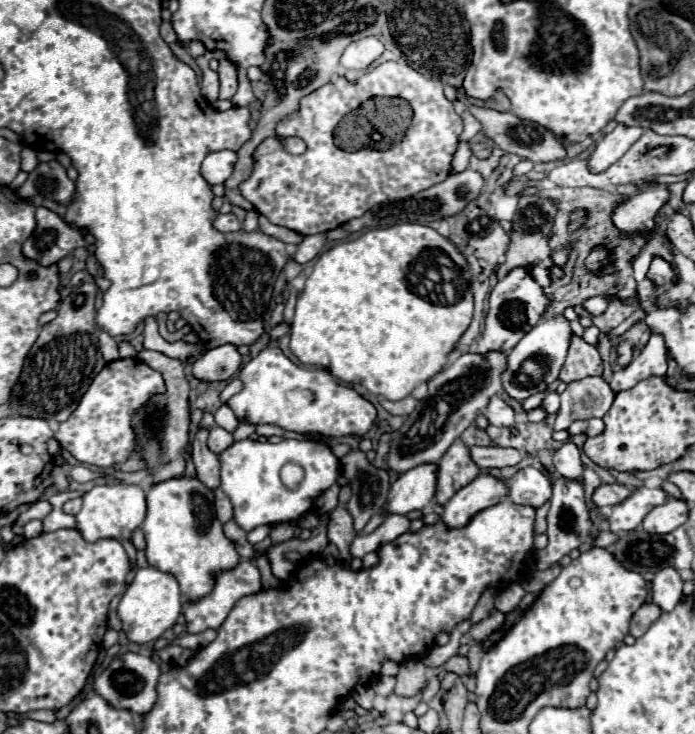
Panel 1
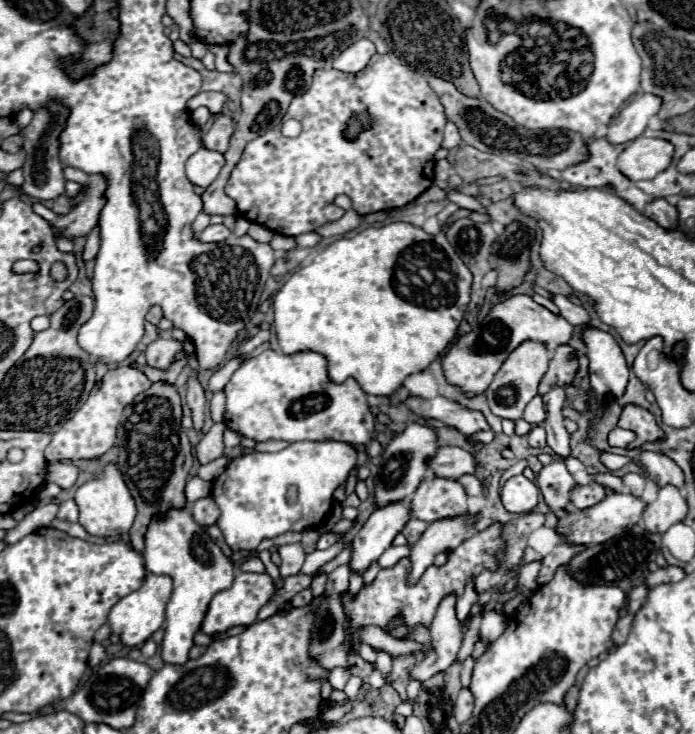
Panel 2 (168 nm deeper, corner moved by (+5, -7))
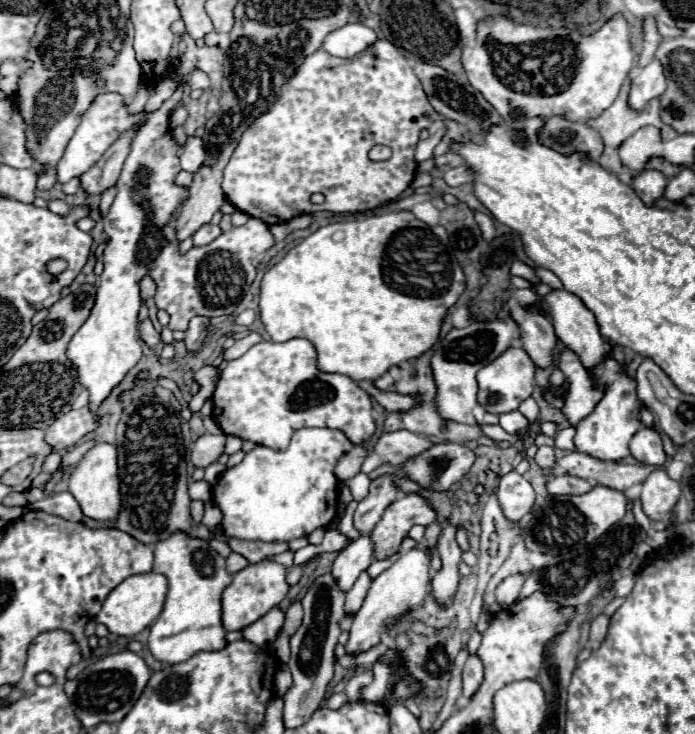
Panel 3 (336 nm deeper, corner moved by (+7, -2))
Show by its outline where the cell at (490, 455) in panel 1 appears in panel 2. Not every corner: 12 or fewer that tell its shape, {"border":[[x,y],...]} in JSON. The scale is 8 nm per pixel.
{"border":[[440,446],[426,460],[440,478],[476,472],[476,460],[458,446]]}

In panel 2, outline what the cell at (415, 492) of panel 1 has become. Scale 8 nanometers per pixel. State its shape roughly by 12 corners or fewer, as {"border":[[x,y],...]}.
{"border":[[404,502],[372,512],[350,544],[350,572],[364,574],[410,520]]}

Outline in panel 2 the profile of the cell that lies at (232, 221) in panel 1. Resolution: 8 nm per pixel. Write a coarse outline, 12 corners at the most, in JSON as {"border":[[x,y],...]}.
{"border":[[224,224],[208,226],[200,242],[222,242],[230,232]]}

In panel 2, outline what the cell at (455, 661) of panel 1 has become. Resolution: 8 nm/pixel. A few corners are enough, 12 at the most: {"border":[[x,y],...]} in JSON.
{"border":[[456,594],[444,596],[430,624],[432,650],[410,670],[428,680],[460,650]]}

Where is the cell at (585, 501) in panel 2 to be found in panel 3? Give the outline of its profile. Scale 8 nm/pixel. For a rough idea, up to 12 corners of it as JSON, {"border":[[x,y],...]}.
{"border":[[552,475],[552,495],[582,495],[592,485],[574,475]]}

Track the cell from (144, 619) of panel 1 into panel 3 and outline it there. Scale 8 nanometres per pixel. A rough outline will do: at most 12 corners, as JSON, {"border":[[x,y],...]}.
{"border":[[124,579],[94,619],[132,639],[156,621],[168,581]]}

